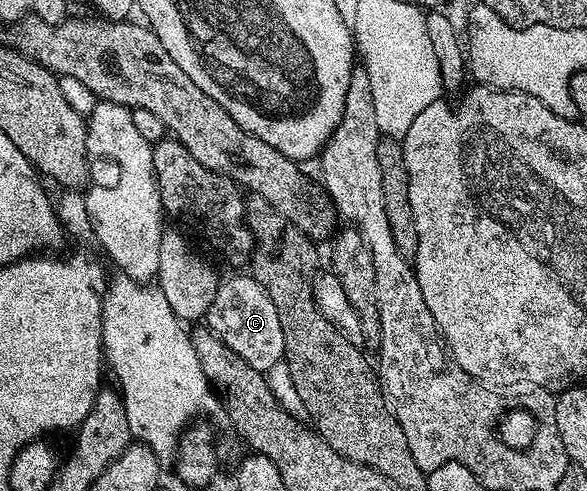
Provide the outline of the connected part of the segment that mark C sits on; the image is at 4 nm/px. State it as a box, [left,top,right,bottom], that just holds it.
[206,272,284,372]

